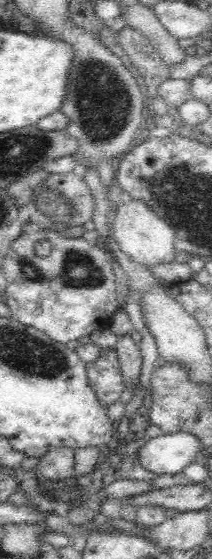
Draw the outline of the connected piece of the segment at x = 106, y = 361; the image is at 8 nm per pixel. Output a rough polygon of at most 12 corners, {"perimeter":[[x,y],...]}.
{"perimeter":[[115,349],[85,363],[102,405],[122,397],[123,372]]}

